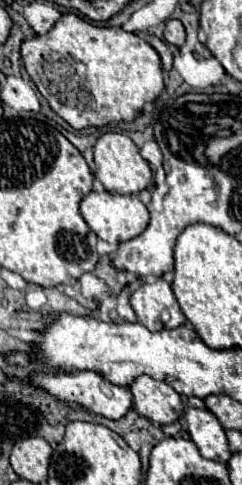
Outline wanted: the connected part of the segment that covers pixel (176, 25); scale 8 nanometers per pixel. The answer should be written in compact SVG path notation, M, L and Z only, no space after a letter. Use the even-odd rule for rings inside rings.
M169 19L165 23L165 41L175 47L181 47L185 43L185 27L179 19Z

